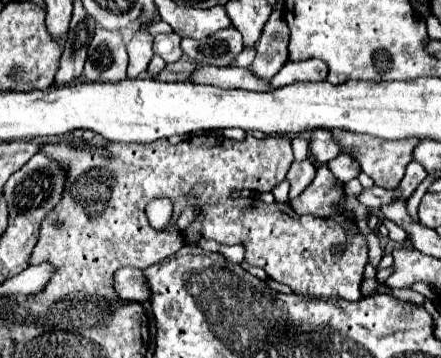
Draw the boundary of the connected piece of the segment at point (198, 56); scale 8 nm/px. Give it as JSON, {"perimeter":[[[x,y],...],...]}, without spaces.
{"perimeter":[[[227,27],[207,39],[181,39],[181,49],[191,61],[229,67],[233,59],[243,51],[243,41],[235,27]]]}

